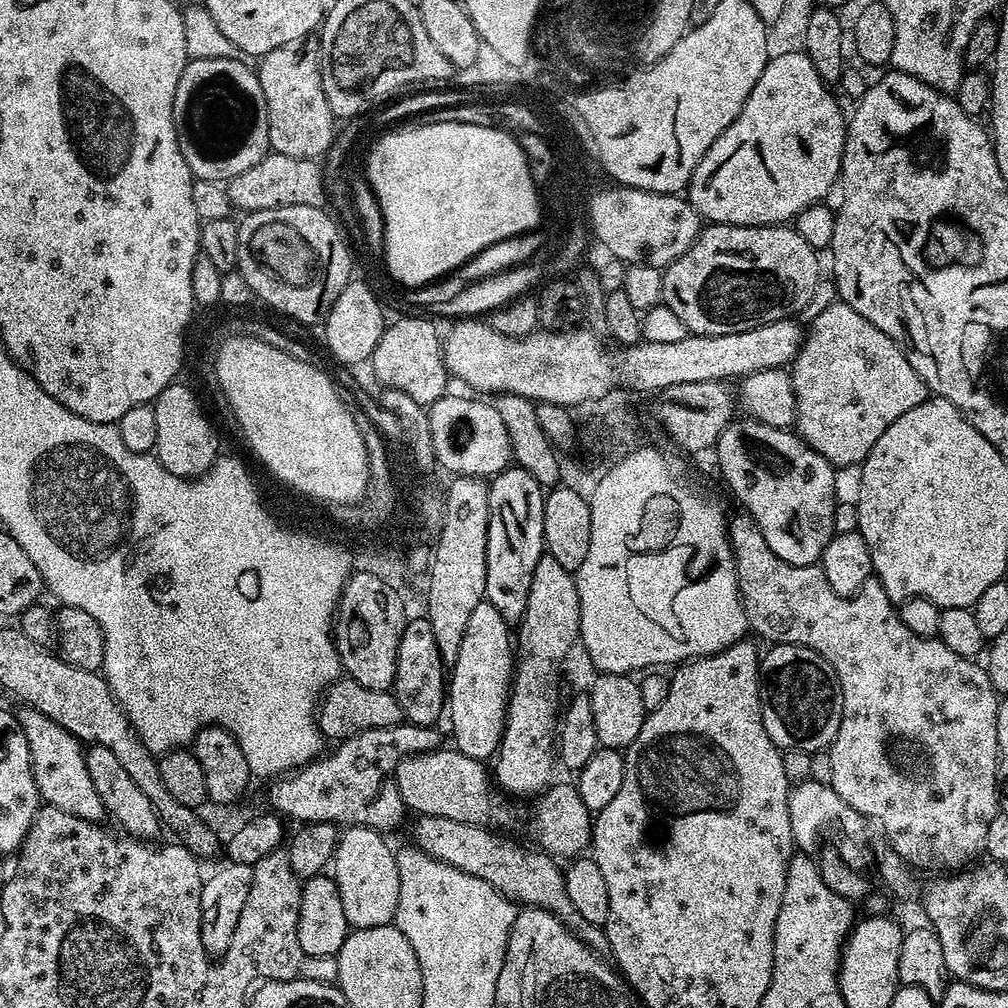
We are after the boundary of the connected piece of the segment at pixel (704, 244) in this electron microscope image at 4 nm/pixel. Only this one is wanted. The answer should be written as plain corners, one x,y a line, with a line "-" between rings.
708,224
682,256
663,269
662,294
664,299
662,303
670,310
674,310
674,314
678,314
678,318
682,318
689,333
694,336
738,334
742,330
754,330
758,326
766,326
770,322
789,319
796,314
792,312
802,311
811,302
812,295
815,294
816,287
820,284
820,260
816,256
819,256
817,249
812,248
810,242
806,242
806,238
802,238
802,234
798,234
795,227
792,226
771,224
755,228
754,226
734,226
733,224

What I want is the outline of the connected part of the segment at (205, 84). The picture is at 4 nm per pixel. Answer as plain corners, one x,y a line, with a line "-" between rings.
202,58
201,60
189,59
188,65
182,70
182,78
178,78
178,90
174,94
174,126
178,134
178,146
182,150
182,158
186,158
186,166
191,170
193,177
197,180
214,180
227,182
234,179
242,170
250,170
250,166
258,166
262,158
268,155
270,149
270,130
266,122
266,98
262,98
262,86
258,82
255,71
248,64
235,62
228,64
230,58

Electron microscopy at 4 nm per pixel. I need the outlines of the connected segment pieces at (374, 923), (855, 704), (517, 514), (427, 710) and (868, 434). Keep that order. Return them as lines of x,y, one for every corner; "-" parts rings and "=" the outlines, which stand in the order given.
351,825
339,835
332,877
338,886
348,925
357,931
378,930
395,919
400,889
398,866
395,851
385,840
376,829
364,825
=
739,514
727,521
728,541
732,547
732,554
736,558
736,577
738,578
738,590
740,601
744,607
744,613
748,619
748,627
754,633
757,632
767,642
777,644
801,644
810,650
814,650
834,670
834,674
840,683
842,690
842,722
838,726
838,734
834,742
827,749
833,760
832,788
846,802
846,806
854,809
865,821
877,824
884,831
887,847
892,848
913,869
925,868
932,874
952,874
957,870
964,870
973,863
976,855
981,855
986,846
986,830
990,822
996,817
998,805
996,805
996,780
998,781
998,761
1000,747
998,746
998,710
1000,700
998,693
990,682
987,671
979,668
976,660
962,658
962,654
954,654
950,646
946,646
939,638
919,636
910,630
902,622
897,605
886,594
886,590
880,585
879,580
873,578
864,583
854,596
839,596
830,590
830,582
826,582
826,574
816,564
806,566
794,566
784,564
770,546
762,538
762,530
753,522
747,514
=
509,466
502,472
496,473
491,477
488,485
488,541
486,542
486,590
484,595
489,602
494,606
494,610
498,610
498,614
502,614
502,618
509,622
519,622
524,616
526,610
526,602
530,594
530,582
534,578
534,566
540,561
540,557
545,555
544,547
544,498
545,489
532,477
526,474
526,470
522,470
518,466
=
426,618
409,619
402,630
402,642
398,642
398,666
394,695
404,711
404,720
409,724
432,726
446,712
446,665
438,654
434,642
434,630
=
835,303
826,305
813,318
812,325
807,325
800,353
790,365
790,375
796,391
796,435
822,454
822,458
843,470
847,464
863,464
874,442
882,438
885,430
902,418
906,410
914,410
914,406
929,399
930,393
914,366
910,366
904,351
889,336
882,334
878,326
866,322
866,318
850,305

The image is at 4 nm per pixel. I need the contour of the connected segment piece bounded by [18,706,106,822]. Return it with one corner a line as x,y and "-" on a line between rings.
29,706
21,709
18,719
22,734
26,734
26,742
30,746
30,766
39,799
58,810
66,810
66,814
74,814
74,818
103,821
106,816
104,803
98,790
94,790
90,770
86,770
85,745
38,709

